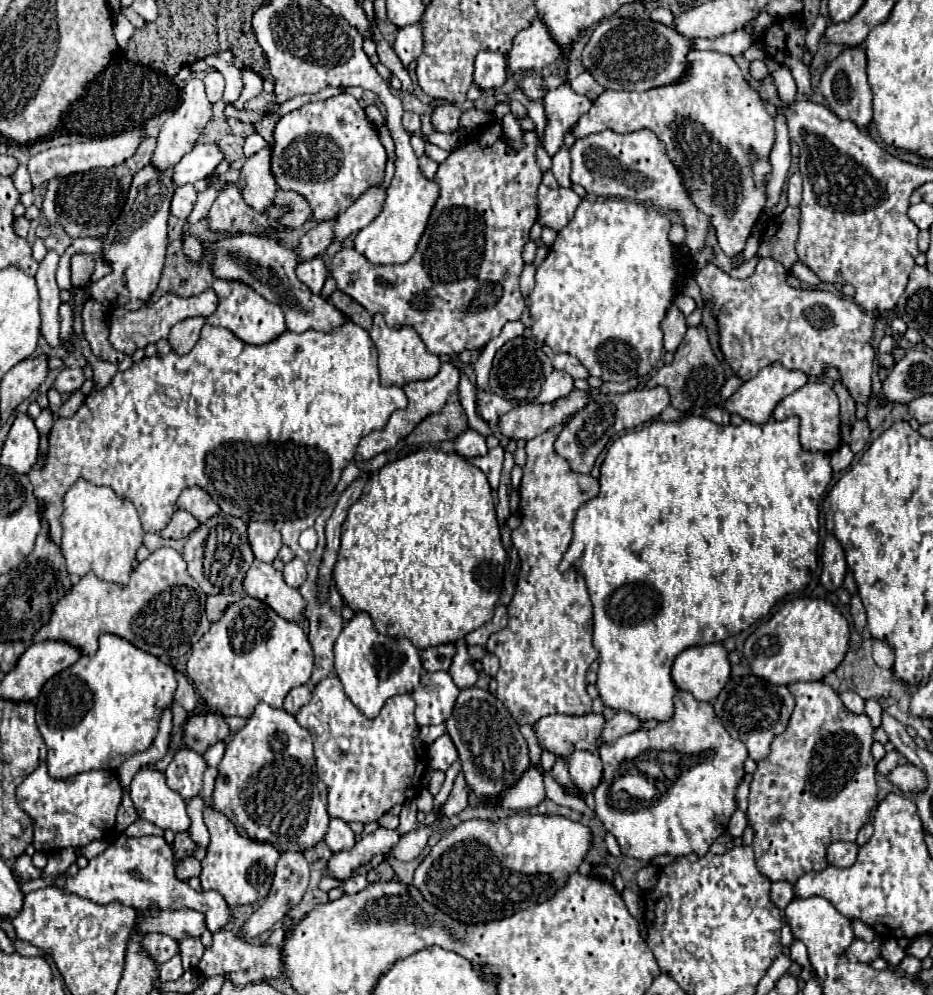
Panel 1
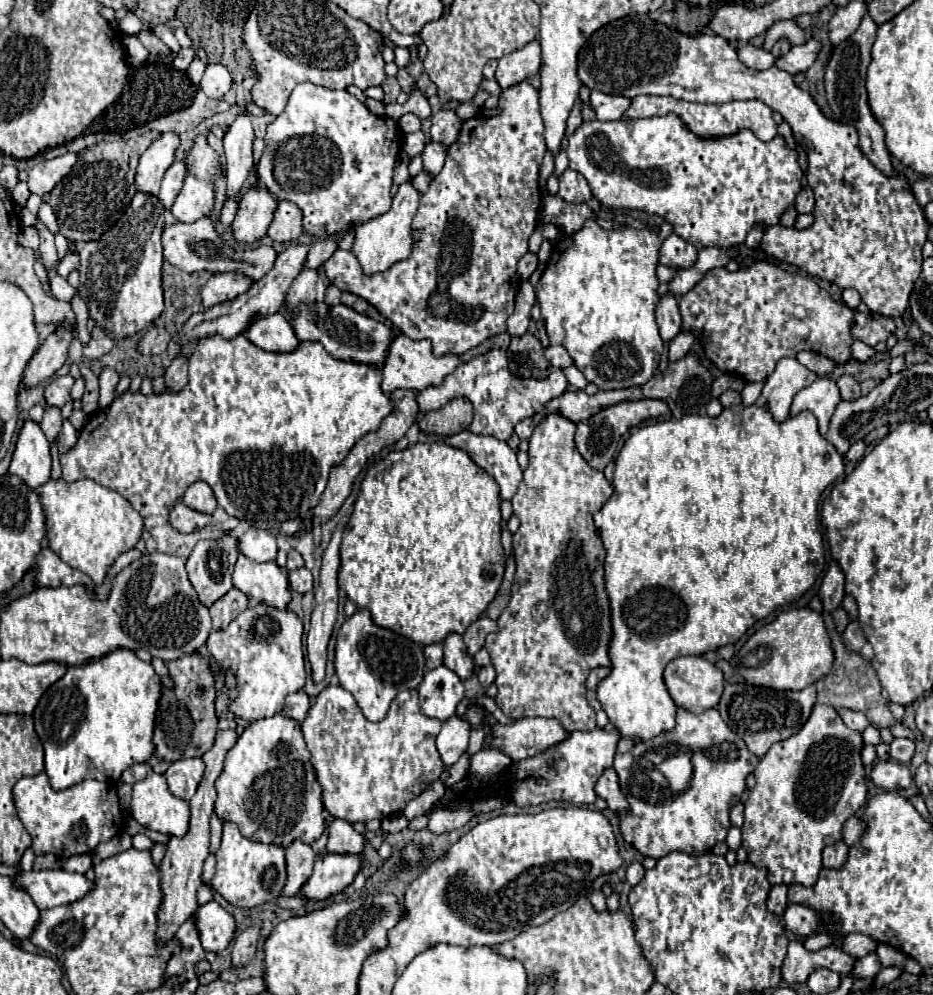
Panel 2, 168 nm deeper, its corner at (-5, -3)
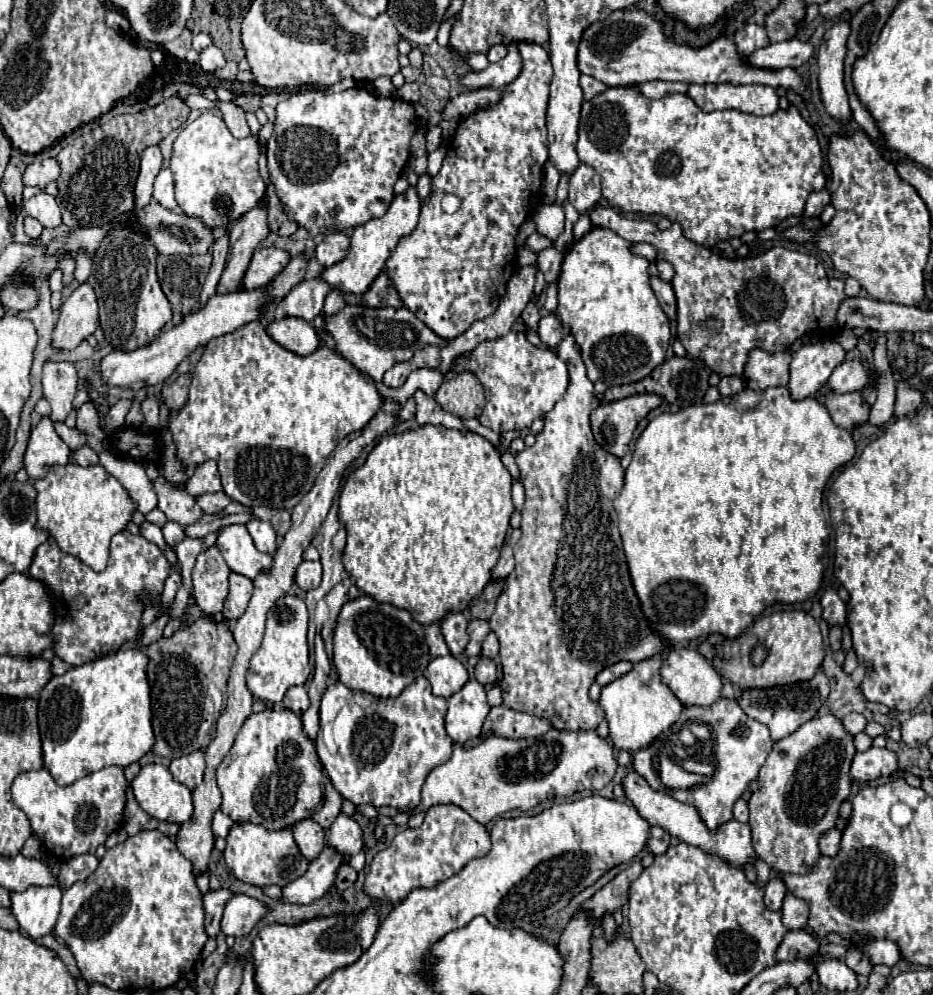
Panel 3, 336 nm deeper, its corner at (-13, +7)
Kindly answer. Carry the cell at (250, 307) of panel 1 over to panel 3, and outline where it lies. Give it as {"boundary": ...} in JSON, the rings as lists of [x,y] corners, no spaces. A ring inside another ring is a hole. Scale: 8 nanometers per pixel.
{"boundary":[[[287,316],[281,320],[273,320],[267,326],[267,332],[269,332],[269,336],[273,336],[273,340],[277,340],[277,344],[281,344],[283,348],[289,348],[291,352],[297,352],[301,356],[305,356],[305,352],[313,352],[313,348],[317,348],[317,344],[321,344],[315,328],[301,318]]]}

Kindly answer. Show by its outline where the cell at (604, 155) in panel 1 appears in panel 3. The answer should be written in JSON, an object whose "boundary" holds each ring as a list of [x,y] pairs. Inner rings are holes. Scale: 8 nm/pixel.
{"boundary":[[[607,88],[593,100],[583,102],[577,156],[599,172],[603,198],[611,206],[623,212],[667,216],[681,224],[689,240],[707,248],[749,230],[773,228],[787,216],[803,214],[809,188],[813,192],[825,186],[819,140],[793,106],[787,112],[777,110],[773,116],[753,116],[737,110],[705,114],[687,94],[649,100],[631,88]]]}

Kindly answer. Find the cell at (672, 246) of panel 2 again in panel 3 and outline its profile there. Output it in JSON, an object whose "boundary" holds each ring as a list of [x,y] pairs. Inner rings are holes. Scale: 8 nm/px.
{"boundary":[[[595,206],[591,210],[593,226],[605,226],[619,234],[629,242],[649,242],[657,248],[659,258],[667,260],[675,268],[673,290],[677,296],[677,338],[683,342],[687,352],[695,358],[705,360],[705,364],[717,372],[719,376],[741,376],[745,372],[745,364],[749,360],[749,352],[761,348],[767,354],[779,352],[783,346],[793,344],[805,334],[821,334],[833,338],[837,334],[837,310],[845,296],[845,282],[837,278],[827,278],[825,268],[807,254],[797,250],[787,250],[783,246],[775,246],[761,256],[733,260],[715,256],[709,248],[693,244],[683,236],[681,224],[673,222],[669,230],[659,230],[653,222],[635,220],[621,216],[611,206]]]}

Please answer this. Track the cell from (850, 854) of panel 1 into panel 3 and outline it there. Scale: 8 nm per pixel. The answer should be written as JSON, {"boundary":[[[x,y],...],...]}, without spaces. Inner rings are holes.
{"boundary":[[[833,828],[829,832],[825,832],[825,836],[821,836],[819,840],[819,848],[821,848],[821,854],[825,856],[837,856],[839,850],[841,850],[841,830]]]}

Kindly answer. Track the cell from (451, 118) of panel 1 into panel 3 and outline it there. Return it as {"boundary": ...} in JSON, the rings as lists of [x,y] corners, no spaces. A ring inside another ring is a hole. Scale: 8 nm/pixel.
{"boundary":[[[431,126],[427,134],[427,152],[433,152],[441,146],[441,126]]]}

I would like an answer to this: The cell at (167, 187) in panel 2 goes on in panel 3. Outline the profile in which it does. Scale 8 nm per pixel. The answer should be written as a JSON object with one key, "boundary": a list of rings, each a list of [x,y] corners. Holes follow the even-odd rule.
{"boundary":[[[163,168],[159,172],[159,176],[155,178],[153,200],[157,200],[161,206],[165,206],[169,210],[177,210],[177,204],[175,204],[175,180],[173,180],[171,168]]]}

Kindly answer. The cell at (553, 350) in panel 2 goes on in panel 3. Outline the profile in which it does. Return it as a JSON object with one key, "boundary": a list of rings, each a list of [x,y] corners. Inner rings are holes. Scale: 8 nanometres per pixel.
{"boundary":[[[549,314],[549,316],[541,318],[537,334],[539,334],[541,342],[543,342],[543,344],[547,344],[547,346],[551,346],[551,348],[557,348],[557,346],[561,344],[561,340],[565,338],[563,326],[561,326],[561,322],[559,322],[553,314]]]}

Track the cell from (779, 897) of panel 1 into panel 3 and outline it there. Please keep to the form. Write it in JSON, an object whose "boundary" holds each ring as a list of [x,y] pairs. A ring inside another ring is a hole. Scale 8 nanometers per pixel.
{"boundary":[[[773,876],[773,878],[767,882],[767,890],[765,890],[765,906],[767,906],[769,910],[781,910],[785,894],[787,894],[785,882],[783,882],[781,878]]]}

